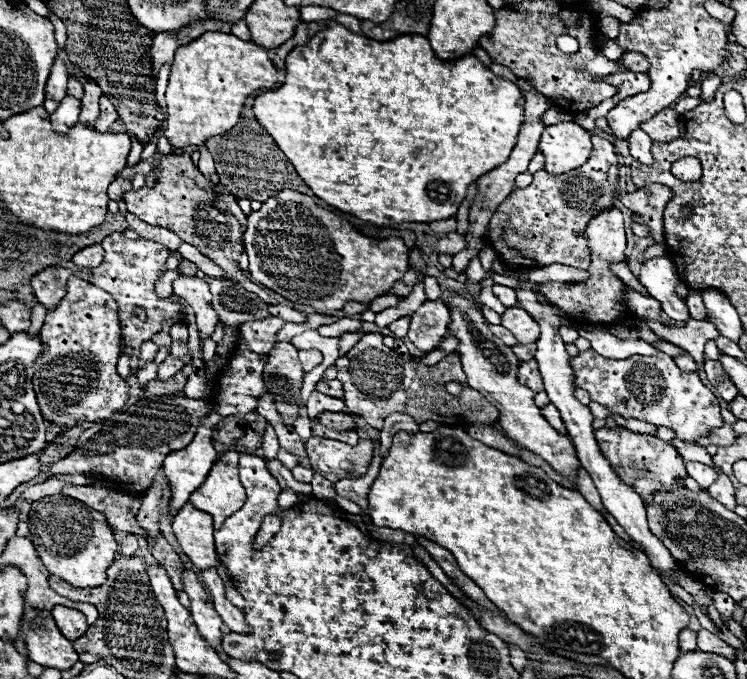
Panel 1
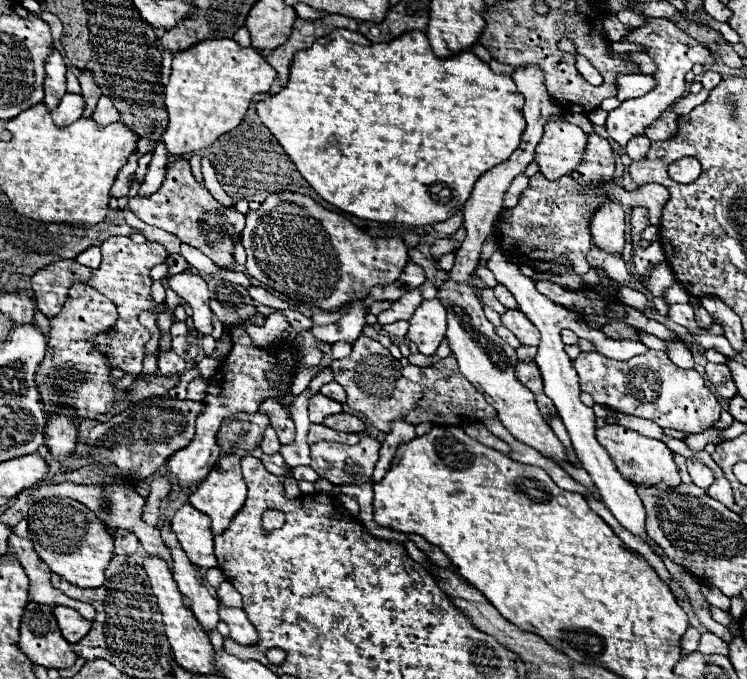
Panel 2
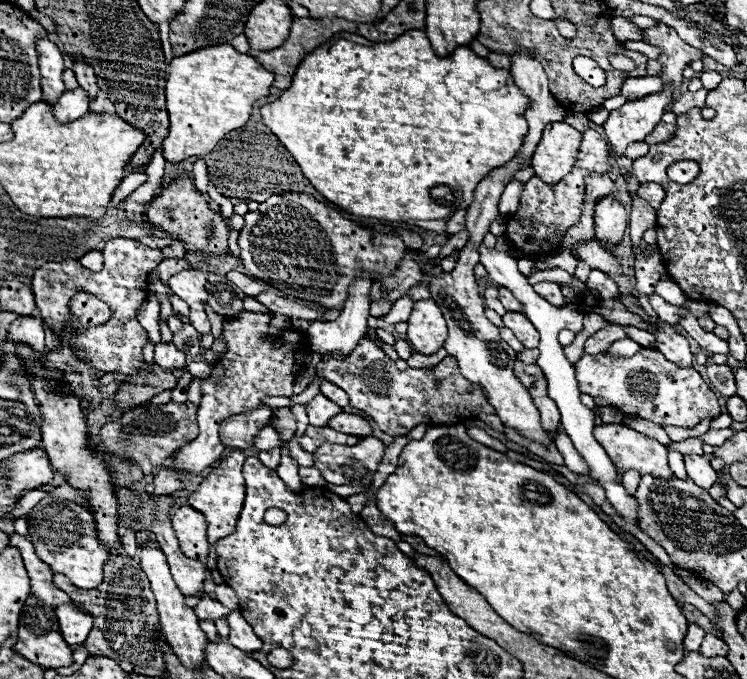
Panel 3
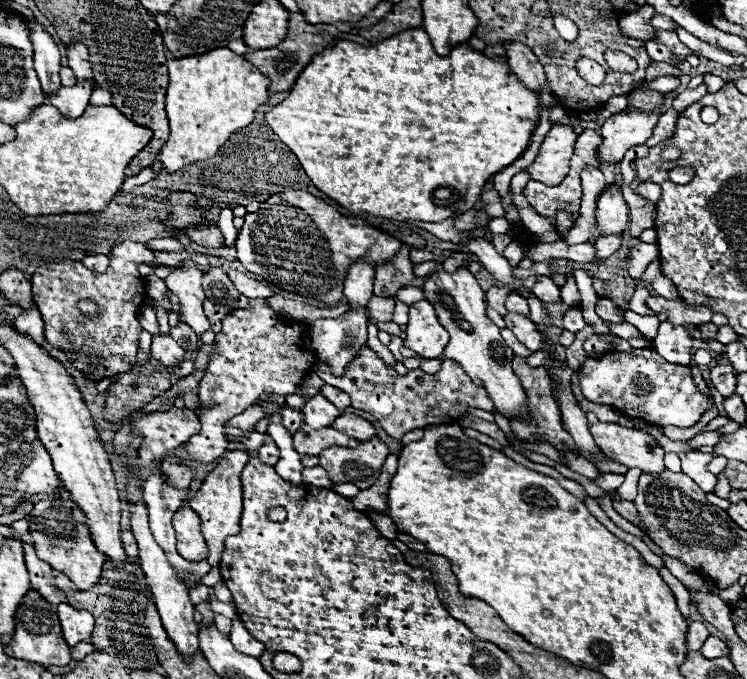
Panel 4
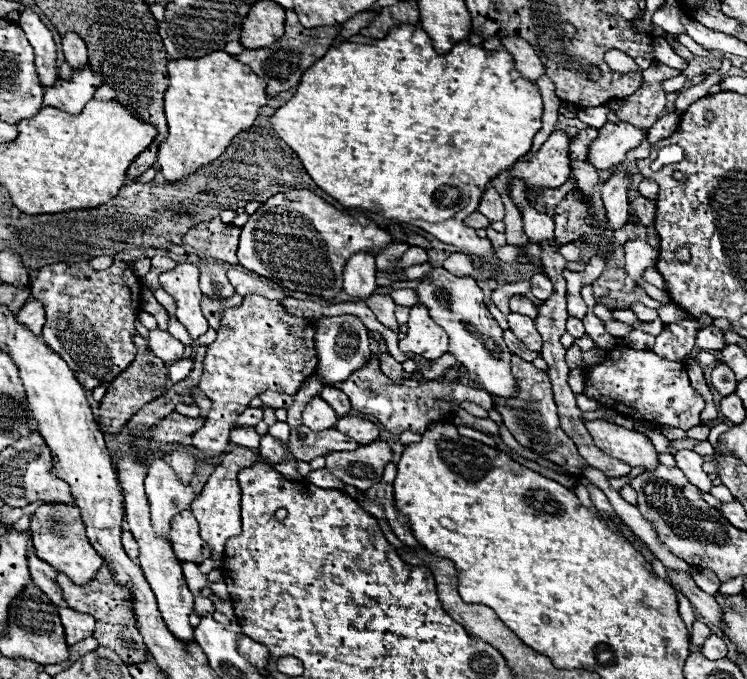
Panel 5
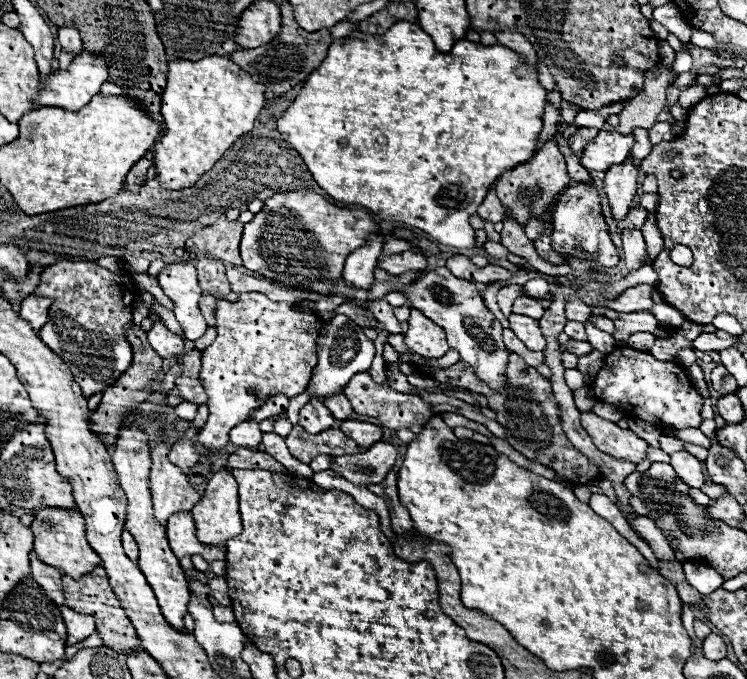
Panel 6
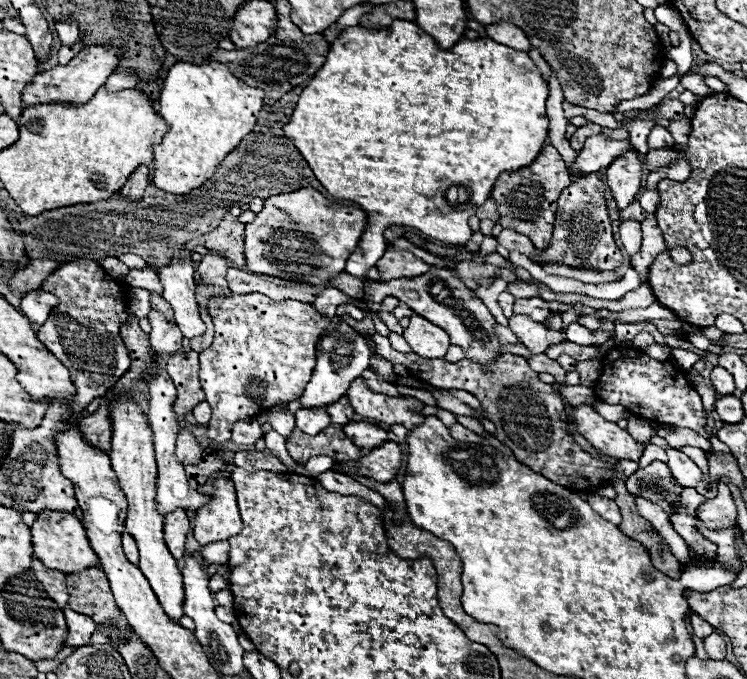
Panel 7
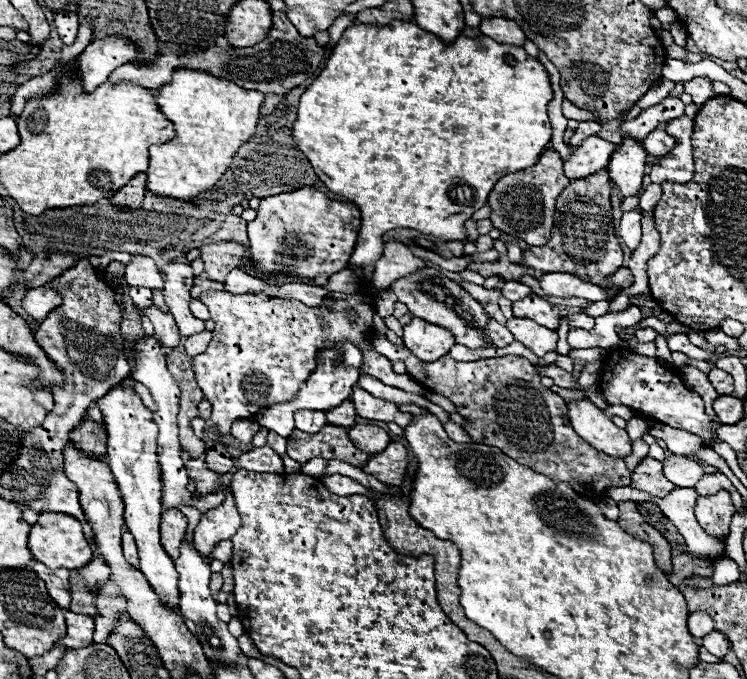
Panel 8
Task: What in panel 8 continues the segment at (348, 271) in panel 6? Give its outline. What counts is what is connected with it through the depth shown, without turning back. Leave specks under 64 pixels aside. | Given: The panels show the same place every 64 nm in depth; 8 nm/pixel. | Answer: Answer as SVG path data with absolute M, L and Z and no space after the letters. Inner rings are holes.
M350 16L336 18L334 24L328 28L328 34L330 34L330 42L324 46L324 50L332 50L332 48L334 50L328 56L328 62L326 62L326 68L322 70L322 74L300 96L298 118L292 128L292 138L296 140L298 148L306 154L312 168L318 166L318 178L322 178L322 182L328 186L328 190L334 194L340 194L346 200L350 200L352 204L356 204L362 214L362 226L358 232L356 248L350 256L350 268L376 262L382 254L382 240L380 240L382 234L386 234L388 230L394 230L394 228L412 228L422 234L432 234L440 240L464 240L464 236L466 236L464 222L478 208L482 208L486 204L486 198L488 198L492 186L508 172L518 172L518 170L526 170L526 168L534 166L552 138L552 128L550 128L550 120L546 114L546 106L554 98L550 78L548 78L546 68L536 58L528 56L524 52L524 48L510 46L510 44L498 44L484 34L480 34L476 38L458 36L454 42L446 44L436 34L422 30L420 26L416 26L412 22L393 20L386 26L362 26L362 24L354 24L354 20ZM450 194L462 194L462 206L456 200L452 200Z

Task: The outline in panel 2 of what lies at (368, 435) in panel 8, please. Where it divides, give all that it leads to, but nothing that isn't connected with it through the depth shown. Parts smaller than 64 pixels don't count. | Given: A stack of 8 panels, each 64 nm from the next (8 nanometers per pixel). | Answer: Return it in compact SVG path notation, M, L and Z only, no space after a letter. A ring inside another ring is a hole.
M344 412L326 418L324 426L334 428L334 430L338 430L338 432L354 432L354 434L366 432L366 426L364 426L364 422L362 422L360 418L356 418L356 416L352 416L352 414L344 414Z

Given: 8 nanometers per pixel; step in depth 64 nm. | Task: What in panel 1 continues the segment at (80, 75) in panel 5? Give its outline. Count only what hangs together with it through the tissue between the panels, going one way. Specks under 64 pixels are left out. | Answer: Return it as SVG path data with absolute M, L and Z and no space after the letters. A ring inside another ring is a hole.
M66 96L60 106L56 108L56 112L50 114L50 122L54 126L54 130L58 132L66 132L70 126L74 126L74 122L78 122L80 116L80 100L74 96Z

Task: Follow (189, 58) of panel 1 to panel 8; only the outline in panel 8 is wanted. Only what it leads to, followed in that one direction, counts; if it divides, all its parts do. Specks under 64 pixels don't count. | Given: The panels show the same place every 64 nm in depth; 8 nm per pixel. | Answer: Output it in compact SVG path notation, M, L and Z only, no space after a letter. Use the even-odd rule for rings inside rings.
M194 70L174 72L172 82L160 88L158 106L174 124L176 138L148 148L150 164L146 170L146 190L184 202L194 202L198 194L212 190L218 178L230 170L232 156L254 136L262 102L262 92L242 90L234 82L218 80L212 74Z

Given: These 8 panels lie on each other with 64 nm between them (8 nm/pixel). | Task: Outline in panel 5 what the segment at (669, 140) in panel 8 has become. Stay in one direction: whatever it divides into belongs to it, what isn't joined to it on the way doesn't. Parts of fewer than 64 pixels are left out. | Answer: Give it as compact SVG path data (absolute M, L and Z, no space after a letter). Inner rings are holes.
M674 112L668 114L668 116L662 116L652 128L648 128L648 136L646 136L648 142L656 144L662 138L670 138L670 134L674 134L678 124L680 124L680 118Z

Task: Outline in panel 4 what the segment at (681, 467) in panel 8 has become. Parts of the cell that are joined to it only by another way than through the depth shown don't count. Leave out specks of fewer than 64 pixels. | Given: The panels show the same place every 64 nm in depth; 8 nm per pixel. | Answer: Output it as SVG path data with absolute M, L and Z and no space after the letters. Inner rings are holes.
M682 452L678 454L682 462L682 472L688 474L704 492L712 492L716 486L716 476L706 470L706 464L714 458L704 452Z

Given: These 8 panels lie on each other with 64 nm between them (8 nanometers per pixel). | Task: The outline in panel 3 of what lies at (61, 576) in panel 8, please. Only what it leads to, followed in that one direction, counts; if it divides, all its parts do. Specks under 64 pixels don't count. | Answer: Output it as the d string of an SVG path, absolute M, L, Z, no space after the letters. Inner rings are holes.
M12 534L10 536L10 544L12 546L18 546L20 554L22 554L22 560L26 564L26 570L28 570L28 576L32 580L32 594L50 604L50 606L58 606L58 604L68 604L70 598L66 594L62 594L62 590L58 590L54 584L52 584L52 570L50 566L46 566L34 552L34 546L32 542L28 542L24 536L20 534Z

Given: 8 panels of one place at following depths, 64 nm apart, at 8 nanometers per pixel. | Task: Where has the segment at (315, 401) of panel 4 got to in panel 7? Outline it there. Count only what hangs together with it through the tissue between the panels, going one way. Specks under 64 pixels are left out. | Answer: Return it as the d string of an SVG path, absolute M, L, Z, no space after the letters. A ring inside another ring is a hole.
M314 408L314 410L298 410L296 412L296 428L302 432L314 436L322 432L326 426L330 426L330 416L326 414L324 408Z

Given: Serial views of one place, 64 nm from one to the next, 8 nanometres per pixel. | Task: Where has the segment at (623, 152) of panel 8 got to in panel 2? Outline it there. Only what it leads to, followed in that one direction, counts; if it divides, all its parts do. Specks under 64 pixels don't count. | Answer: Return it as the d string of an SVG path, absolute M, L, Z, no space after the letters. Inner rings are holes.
M606 200L606 204L602 204L590 222L590 232L592 232L592 240L598 248L612 252L616 256L620 256L622 248L624 248L624 210L620 204Z

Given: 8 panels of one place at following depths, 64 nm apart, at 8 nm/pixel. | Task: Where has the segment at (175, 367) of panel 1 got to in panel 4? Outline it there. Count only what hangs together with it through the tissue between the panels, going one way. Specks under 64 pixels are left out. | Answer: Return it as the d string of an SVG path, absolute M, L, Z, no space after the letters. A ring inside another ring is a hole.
M156 334L152 336L152 346L150 352L154 358L158 358L164 366L176 366L184 358L182 346L172 340L168 334Z

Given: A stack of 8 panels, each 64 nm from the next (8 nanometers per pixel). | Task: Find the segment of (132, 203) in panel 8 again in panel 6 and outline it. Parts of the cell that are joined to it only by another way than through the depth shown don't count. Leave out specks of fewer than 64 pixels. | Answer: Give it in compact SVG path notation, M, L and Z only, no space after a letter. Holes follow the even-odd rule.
M152 150L146 154L146 158L142 158L142 160L138 160L136 164L134 164L134 168L130 170L130 174L126 176L126 184L124 184L124 190L128 190L128 192L138 192L144 184L146 184L146 172L148 172L148 168L152 166Z

